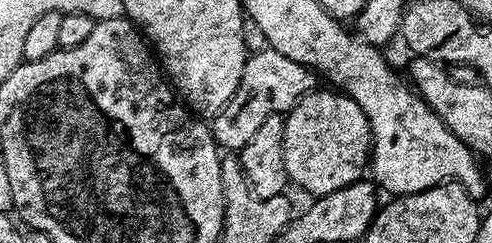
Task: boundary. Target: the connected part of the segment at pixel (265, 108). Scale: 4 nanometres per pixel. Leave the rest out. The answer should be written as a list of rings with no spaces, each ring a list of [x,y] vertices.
[[[271,48],[248,54],[244,59],[242,80],[238,80],[238,88],[234,88],[234,96],[217,114],[211,115],[210,129],[217,147],[224,152],[239,152],[250,144],[254,132],[262,128],[262,123],[275,114],[285,115],[302,100],[302,96],[317,89],[318,78],[307,66],[298,64],[298,60],[290,60],[290,56],[282,56],[282,52]]]

